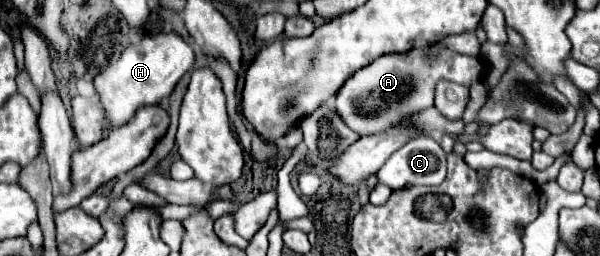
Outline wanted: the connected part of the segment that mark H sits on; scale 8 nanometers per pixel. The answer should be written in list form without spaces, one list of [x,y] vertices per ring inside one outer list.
[[[146,34],[142,40],[130,44],[118,62],[110,64],[106,70],[96,74],[94,88],[98,90],[106,118],[110,118],[110,130],[124,126],[138,108],[162,104],[184,76],[190,74],[194,64],[194,50],[178,34]]]

